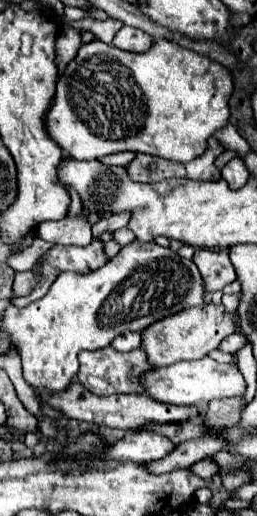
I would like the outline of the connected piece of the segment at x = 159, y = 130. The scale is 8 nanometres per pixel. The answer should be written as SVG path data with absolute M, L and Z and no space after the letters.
M93 40L93 42L83 44L79 48L79 54L75 56L75 60L69 62L65 74L59 78L55 100L53 100L53 106L49 108L49 114L47 114L45 122L47 122L47 130L49 130L51 138L63 148L63 152L71 154L77 160L99 160L99 158L103 158L107 154L129 150L129 152L145 152L145 154L153 154L153 156L159 156L159 158L165 158L165 160L173 160L173 162L183 162L185 164L185 162L191 162L193 158L199 158L207 150L207 140L217 130L227 126L229 116L231 116L231 112L229 112L229 98L231 98L231 94L233 94L233 76L231 76L231 72L227 68L223 68L221 64L209 60L207 56L201 56L201 54L197 54L193 50L181 48L175 42L157 40L147 52L135 54L135 52L119 50L113 44L105 44L105 42Z

